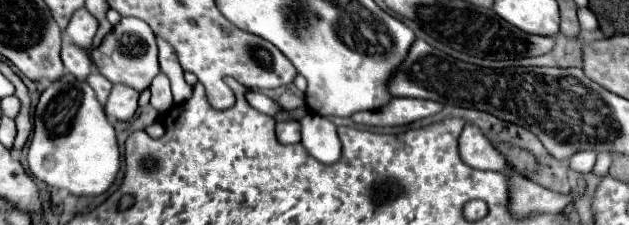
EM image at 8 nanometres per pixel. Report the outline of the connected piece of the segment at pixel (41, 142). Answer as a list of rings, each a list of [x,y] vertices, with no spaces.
[[[65,72],[59,80],[51,82],[39,98],[35,110],[35,128],[29,144],[29,168],[31,172],[49,186],[67,188],[71,194],[89,196],[103,194],[115,180],[119,172],[119,148],[111,122],[107,120],[101,104],[95,98],[93,88],[85,80],[77,80],[69,72]]]

